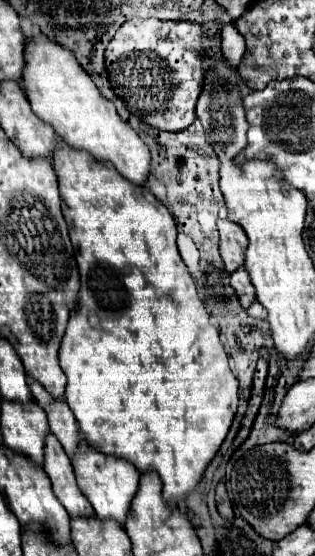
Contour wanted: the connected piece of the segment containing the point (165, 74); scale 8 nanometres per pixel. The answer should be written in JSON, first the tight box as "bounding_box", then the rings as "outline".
{"bounding_box":[106,19,204,133],"outline":[[[130,19],[126,21],[110,41],[106,49],[108,75],[114,81],[116,95],[126,103],[128,111],[140,121],[170,133],[186,129],[194,119],[194,103],[202,85],[202,51],[204,51],[202,27],[198,23],[160,23],[158,19]]]}

